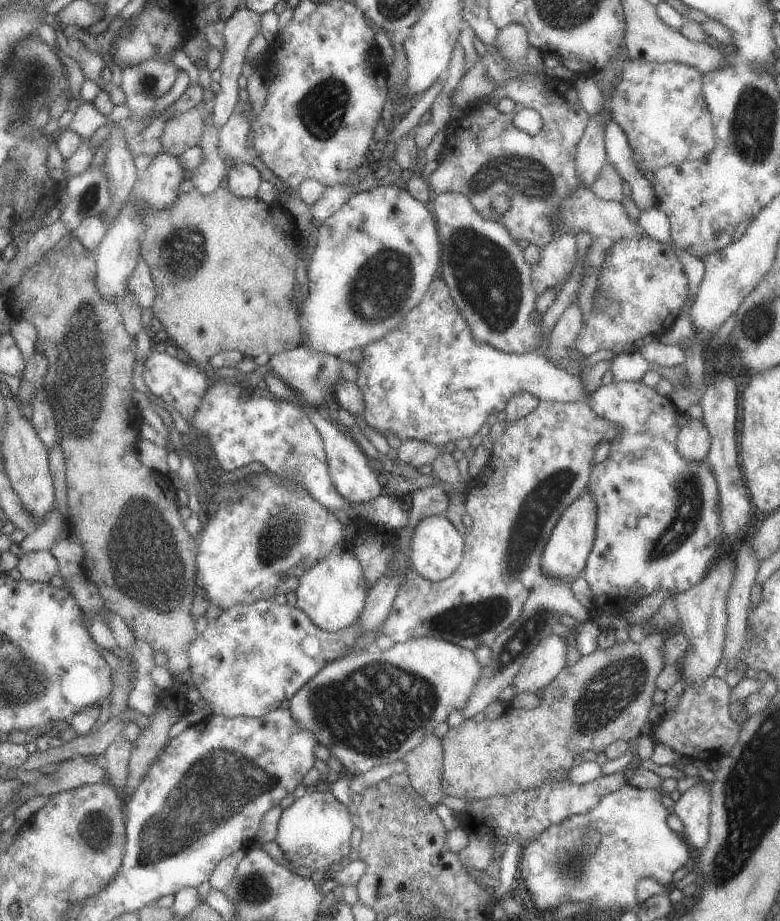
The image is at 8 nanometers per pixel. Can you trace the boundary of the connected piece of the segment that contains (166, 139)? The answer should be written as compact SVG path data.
M202 100L191 109L166 120L159 137L161 152L178 157L184 150L197 145L210 110L211 105Z

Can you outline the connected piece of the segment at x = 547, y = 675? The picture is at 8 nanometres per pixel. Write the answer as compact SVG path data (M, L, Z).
M551 633L536 642L533 650L529 651L521 668L512 678L513 696L520 692L534 694L539 688L549 684L565 666L565 652L570 641Z

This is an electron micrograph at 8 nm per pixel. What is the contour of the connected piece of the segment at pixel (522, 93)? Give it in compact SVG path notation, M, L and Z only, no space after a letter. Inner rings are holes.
M519 77L506 79L494 86L488 95L473 101L474 105L461 110L459 117L447 122L443 129L441 162L426 179L429 196L441 193L462 194L483 218L500 222L514 241L533 243L539 247L544 245L552 237L550 212L580 184L575 172L574 156L577 143L590 119L577 101L569 102L564 95L556 93L553 82L548 79L526 81ZM503 98L513 102L513 109L507 113L497 110L497 102ZM524 108L537 111L541 117L541 128L536 133L523 132L511 124L513 115ZM498 194L508 196L510 200L509 208L503 214L495 212L490 205L491 198Z

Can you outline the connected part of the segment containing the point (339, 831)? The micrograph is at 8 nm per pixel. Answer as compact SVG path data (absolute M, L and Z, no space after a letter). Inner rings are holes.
M310 789L283 809L276 824L274 841L293 866L323 871L345 861L350 849L349 836L354 827L354 815L350 808L341 804L330 792Z

